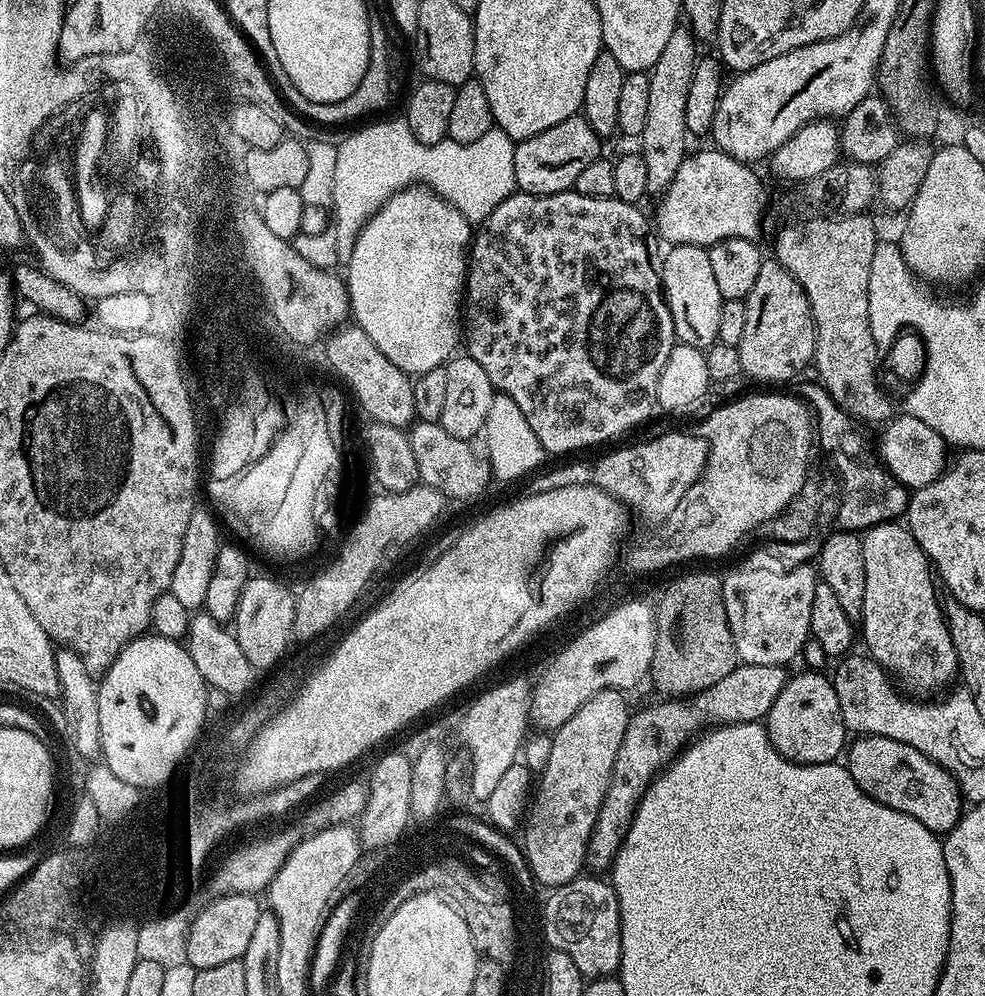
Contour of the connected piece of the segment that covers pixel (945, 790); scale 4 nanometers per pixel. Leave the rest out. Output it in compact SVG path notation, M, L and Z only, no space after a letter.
M861 735L853 740L846 748L846 767L867 796L890 806L890 810L910 814L910 818L937 834L946 834L960 821L960 785L938 762L926 758L922 750L906 746L906 742L894 742L894 738Z

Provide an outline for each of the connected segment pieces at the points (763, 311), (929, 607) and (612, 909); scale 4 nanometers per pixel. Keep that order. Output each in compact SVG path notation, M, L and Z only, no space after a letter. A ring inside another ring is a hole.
M765 259L758 270L758 278L754 282L754 290L750 290L746 306L746 326L742 330L740 357L744 367L743 375L756 380L769 380L769 385L776 386L779 380L792 380L804 367L813 363L816 355L816 327L812 321L810 302L802 290L802 286L775 259Z
M900 522L879 524L878 526L867 529L862 536L862 562L866 562L866 598L862 598L862 614L860 615L858 624L862 629L862 644L864 640L865 646L868 647L865 648L867 655L878 661L889 676L895 678L897 681L905 680L912 688L936 688L939 684L950 683L952 676L954 680L958 672L956 651L954 650L954 642L950 638L950 630L944 621L941 597L936 597L938 584L934 579L934 569L929 561L928 555L922 550L922 546L918 546L918 542L913 538L912 531Z
M581 874L562 887L551 889L547 893L548 901L544 904L543 939L547 947L562 954L570 954L574 966L578 966L578 970L588 980L616 976L622 958L618 898L607 879L599 880L596 876L599 875Z

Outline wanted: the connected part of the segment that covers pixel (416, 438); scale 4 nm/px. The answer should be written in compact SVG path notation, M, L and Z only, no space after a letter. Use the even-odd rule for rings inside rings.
M425 420L413 423L408 432L410 450L414 450L414 460L418 462L420 480L427 487L438 488L445 497L456 500L468 500L476 496L488 483L493 483L492 467L487 459L480 456L467 440L454 438L454 434L446 434L446 430L437 422L431 424Z

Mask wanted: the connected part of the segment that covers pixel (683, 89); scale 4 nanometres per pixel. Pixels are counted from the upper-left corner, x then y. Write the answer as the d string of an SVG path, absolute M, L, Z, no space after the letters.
M678 26L674 34L670 34L662 54L658 54L658 62L654 62L648 72L650 98L646 113L646 130L642 130L638 138L638 148L646 162L649 197L659 197L668 189L670 182L674 182L674 174L678 174L678 166L682 166L684 157L690 152L690 133L686 126L686 98L690 95L690 78L694 78L698 59L696 47L698 41L692 35L692 29Z

